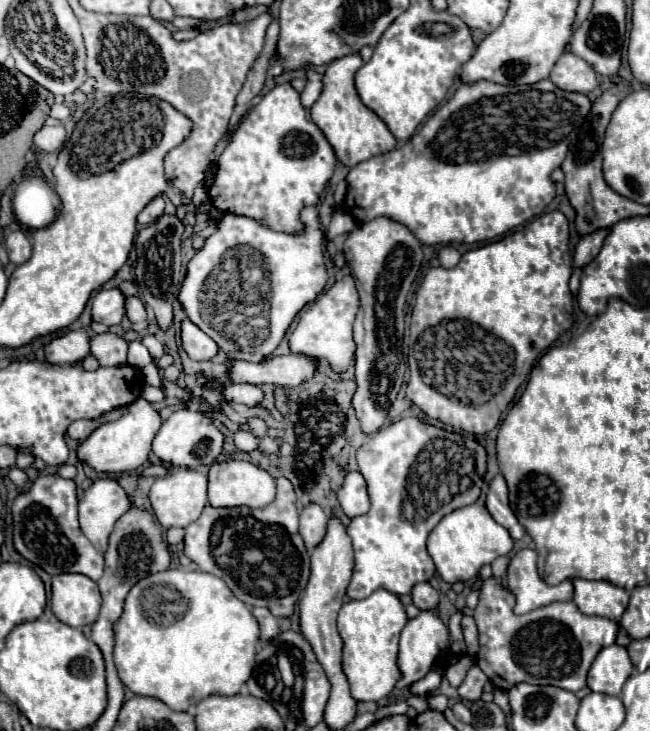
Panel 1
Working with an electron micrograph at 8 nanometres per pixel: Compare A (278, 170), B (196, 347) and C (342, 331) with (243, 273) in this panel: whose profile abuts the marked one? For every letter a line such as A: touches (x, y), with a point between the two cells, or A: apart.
A: touches (271, 228)
B: touches (204, 332)
C: touches (318, 295)

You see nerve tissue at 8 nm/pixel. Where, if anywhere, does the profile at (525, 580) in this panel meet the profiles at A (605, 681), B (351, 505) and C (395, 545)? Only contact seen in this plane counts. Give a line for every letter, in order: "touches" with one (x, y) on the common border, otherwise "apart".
A: apart
B: apart
C: apart

